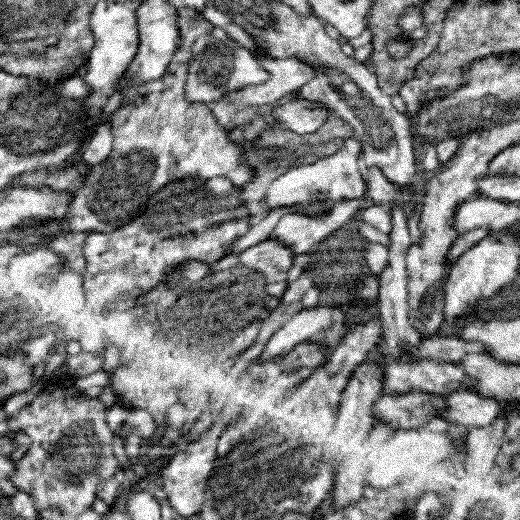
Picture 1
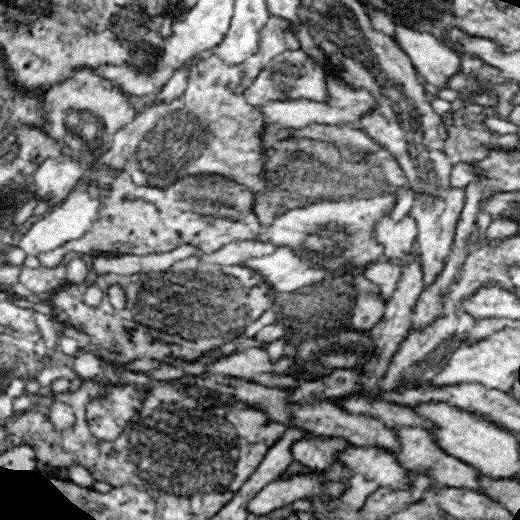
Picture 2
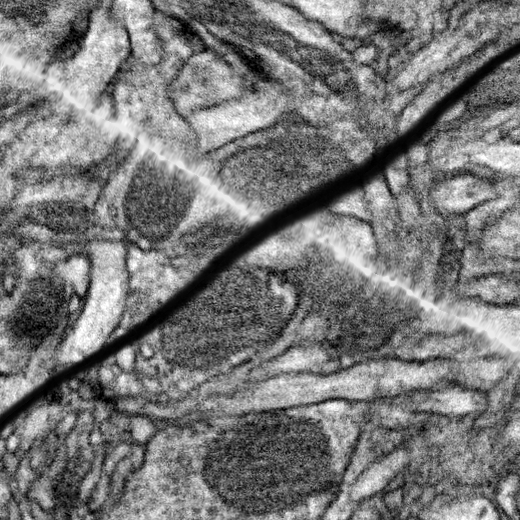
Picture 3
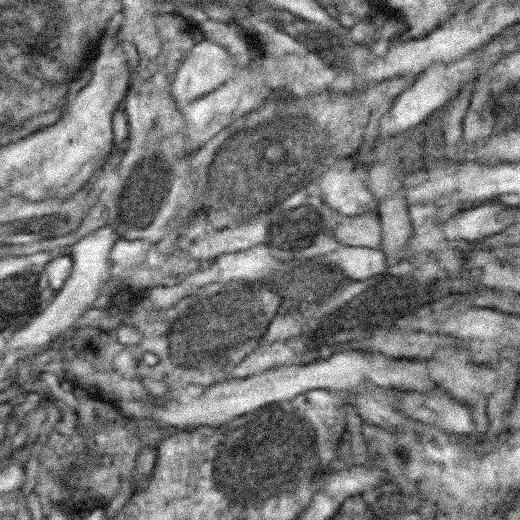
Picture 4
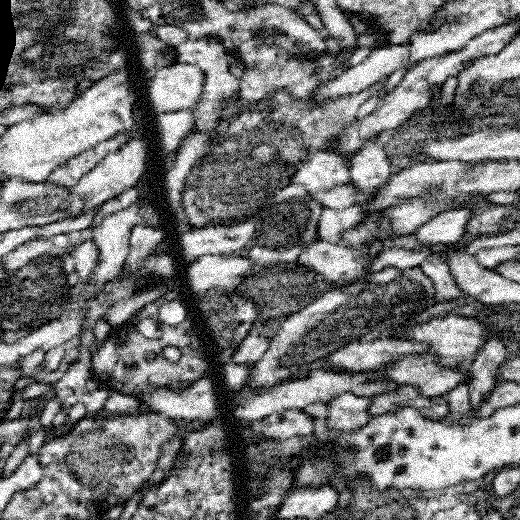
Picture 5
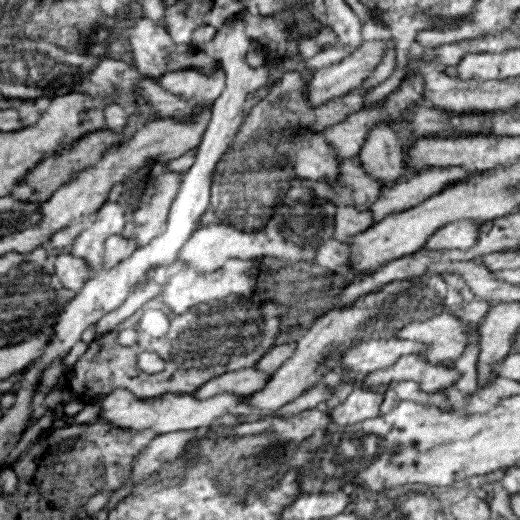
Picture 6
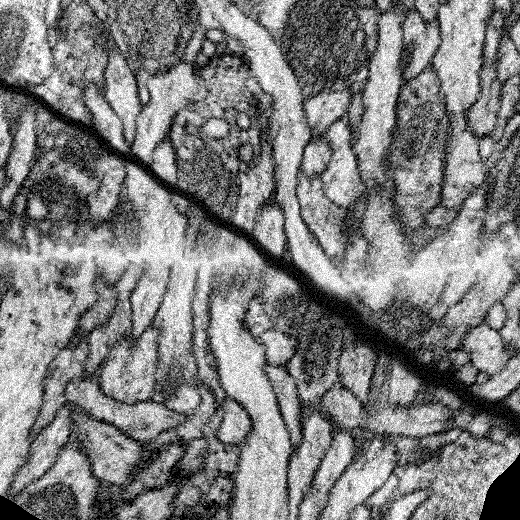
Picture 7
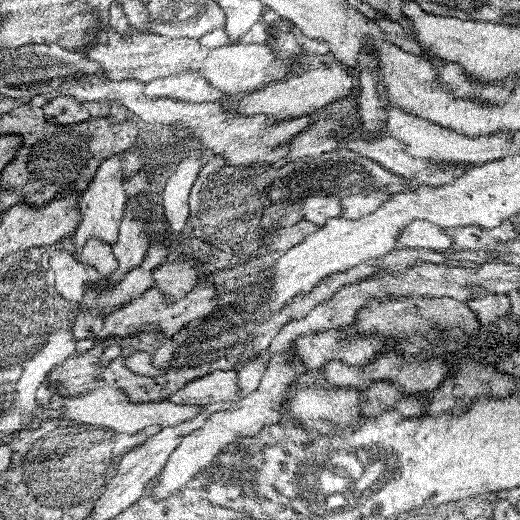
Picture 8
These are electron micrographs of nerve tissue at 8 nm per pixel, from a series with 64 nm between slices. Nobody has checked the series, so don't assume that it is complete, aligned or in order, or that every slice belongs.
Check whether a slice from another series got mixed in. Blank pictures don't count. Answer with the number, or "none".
none

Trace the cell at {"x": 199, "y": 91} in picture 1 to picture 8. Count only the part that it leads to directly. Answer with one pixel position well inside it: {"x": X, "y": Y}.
{"x": 189, "y": 86}

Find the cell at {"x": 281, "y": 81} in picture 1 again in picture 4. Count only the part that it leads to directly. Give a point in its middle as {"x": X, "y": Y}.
{"x": 246, "y": 90}

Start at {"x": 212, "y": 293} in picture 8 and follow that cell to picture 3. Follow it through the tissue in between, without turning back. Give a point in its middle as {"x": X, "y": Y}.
{"x": 267, "y": 248}

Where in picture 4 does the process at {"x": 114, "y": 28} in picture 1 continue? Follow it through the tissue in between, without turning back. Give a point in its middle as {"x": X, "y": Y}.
{"x": 88, "y": 133}

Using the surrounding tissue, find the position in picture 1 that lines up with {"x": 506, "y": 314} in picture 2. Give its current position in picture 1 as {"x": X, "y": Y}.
{"x": 480, "y": 219}

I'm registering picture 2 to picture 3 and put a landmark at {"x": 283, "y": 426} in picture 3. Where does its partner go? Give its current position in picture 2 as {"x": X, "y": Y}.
{"x": 209, "y": 422}

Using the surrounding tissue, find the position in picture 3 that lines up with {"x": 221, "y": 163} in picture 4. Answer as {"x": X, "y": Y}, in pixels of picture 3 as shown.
{"x": 230, "y": 176}

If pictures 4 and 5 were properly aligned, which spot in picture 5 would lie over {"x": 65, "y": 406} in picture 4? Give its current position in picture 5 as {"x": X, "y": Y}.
{"x": 90, "y": 403}

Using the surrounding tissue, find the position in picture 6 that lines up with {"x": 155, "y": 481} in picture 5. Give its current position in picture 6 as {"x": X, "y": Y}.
{"x": 125, "y": 493}

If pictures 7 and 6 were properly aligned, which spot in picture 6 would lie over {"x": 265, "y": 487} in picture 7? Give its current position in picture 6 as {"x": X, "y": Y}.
{"x": 497, "y": 190}

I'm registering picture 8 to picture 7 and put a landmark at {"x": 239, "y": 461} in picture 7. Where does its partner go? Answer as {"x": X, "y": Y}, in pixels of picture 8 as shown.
{"x": 472, "y": 226}

